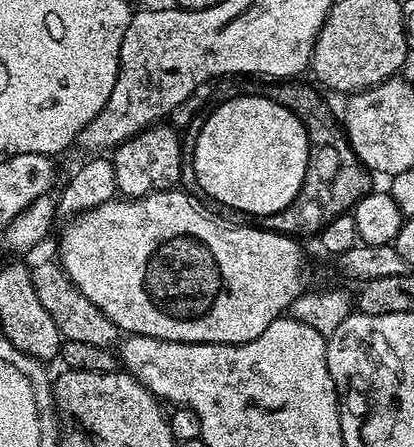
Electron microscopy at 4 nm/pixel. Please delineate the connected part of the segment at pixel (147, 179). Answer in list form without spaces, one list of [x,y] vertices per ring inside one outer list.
[[[155,124],[141,130],[136,136],[132,136],[127,142],[122,142],[113,151],[112,161],[116,172],[116,184],[118,194],[126,198],[143,198],[145,194],[155,194],[161,190],[173,190],[182,181],[182,142],[179,131],[169,124]]]

